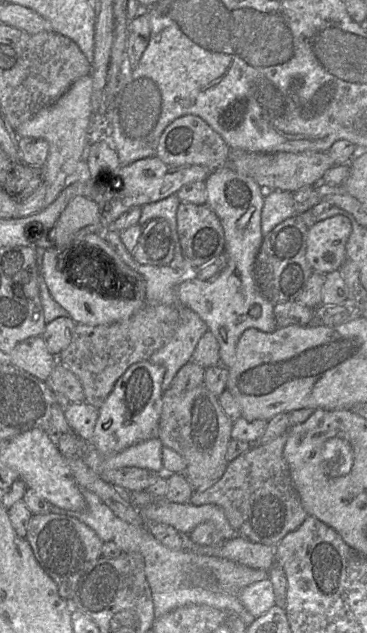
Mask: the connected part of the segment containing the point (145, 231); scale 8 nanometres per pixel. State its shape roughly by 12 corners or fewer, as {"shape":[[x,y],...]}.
{"shape":[[169,224],[141,225],[132,253],[142,265],[170,265],[175,254]]}

